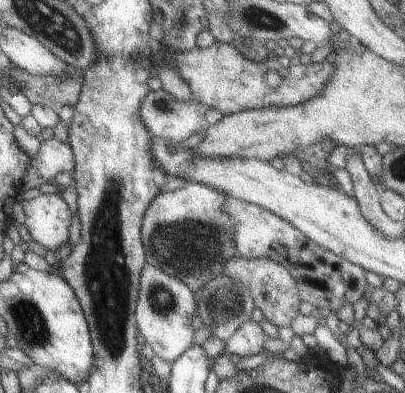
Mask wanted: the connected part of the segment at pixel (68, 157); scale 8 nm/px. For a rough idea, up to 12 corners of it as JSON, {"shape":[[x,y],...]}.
{"shape":[[43,139],[22,178],[21,190],[72,172],[69,143]]}

